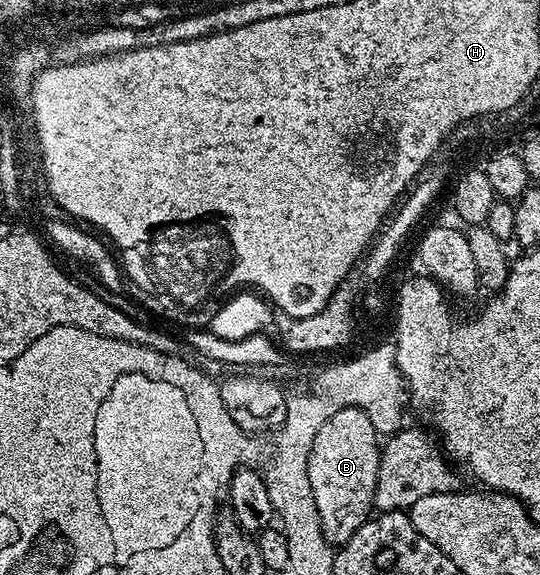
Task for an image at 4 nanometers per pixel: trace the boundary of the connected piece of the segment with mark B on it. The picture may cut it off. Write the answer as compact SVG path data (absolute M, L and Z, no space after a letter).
M344 406L333 412L317 432L309 452L309 488L317 500L321 532L332 547L348 542L365 524L373 510L375 485L379 471L380 443L367 411L358 406Z

